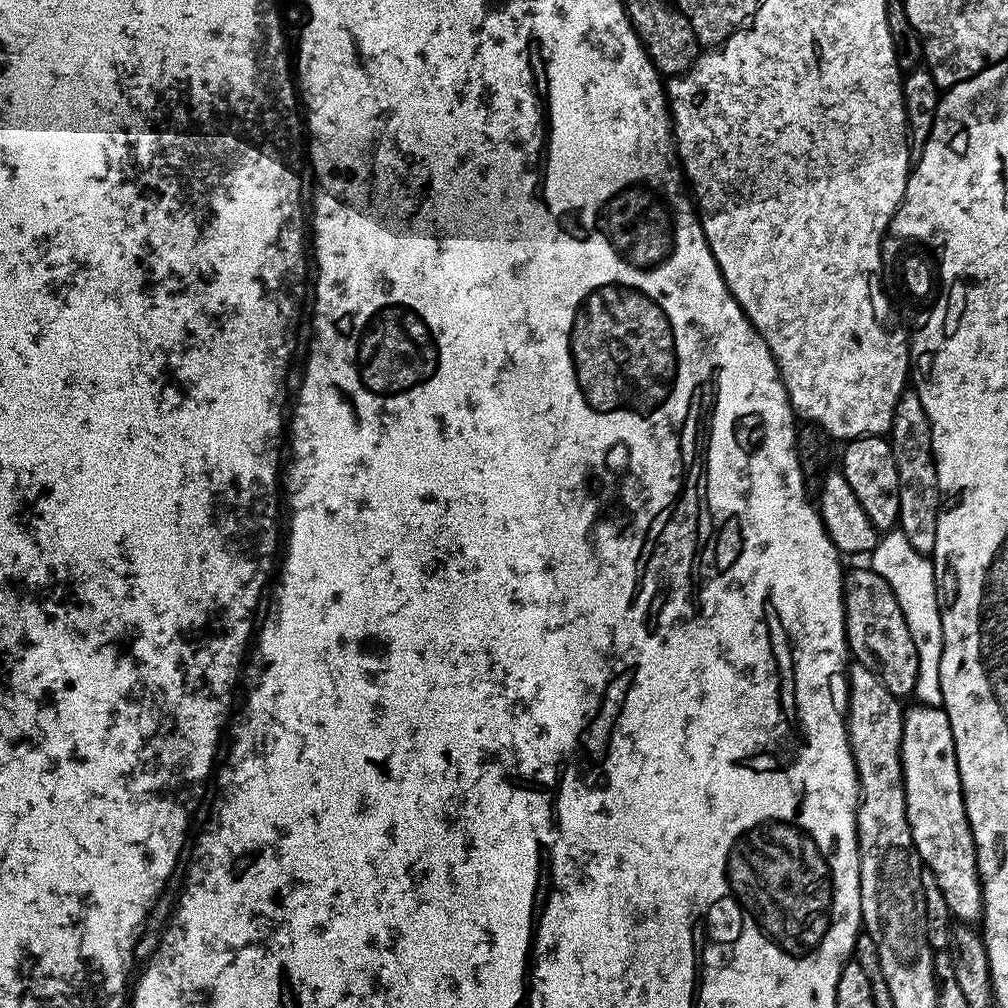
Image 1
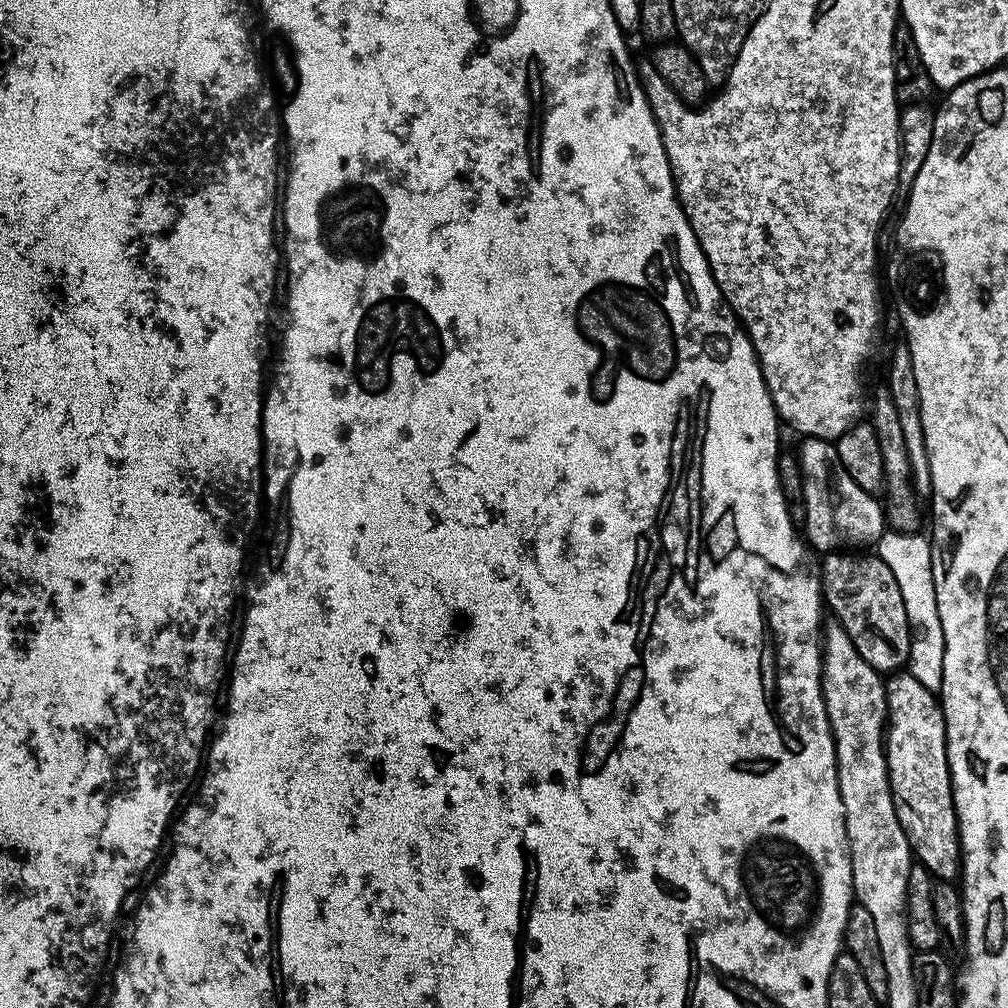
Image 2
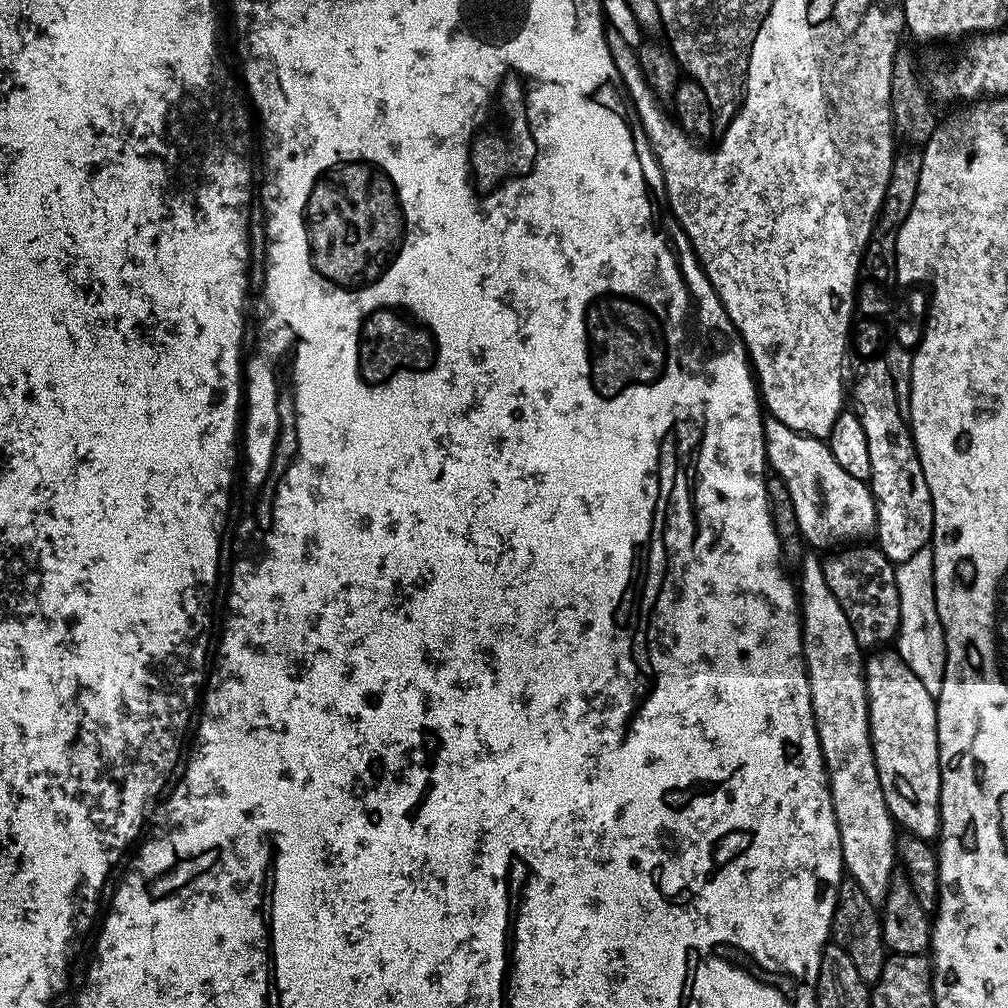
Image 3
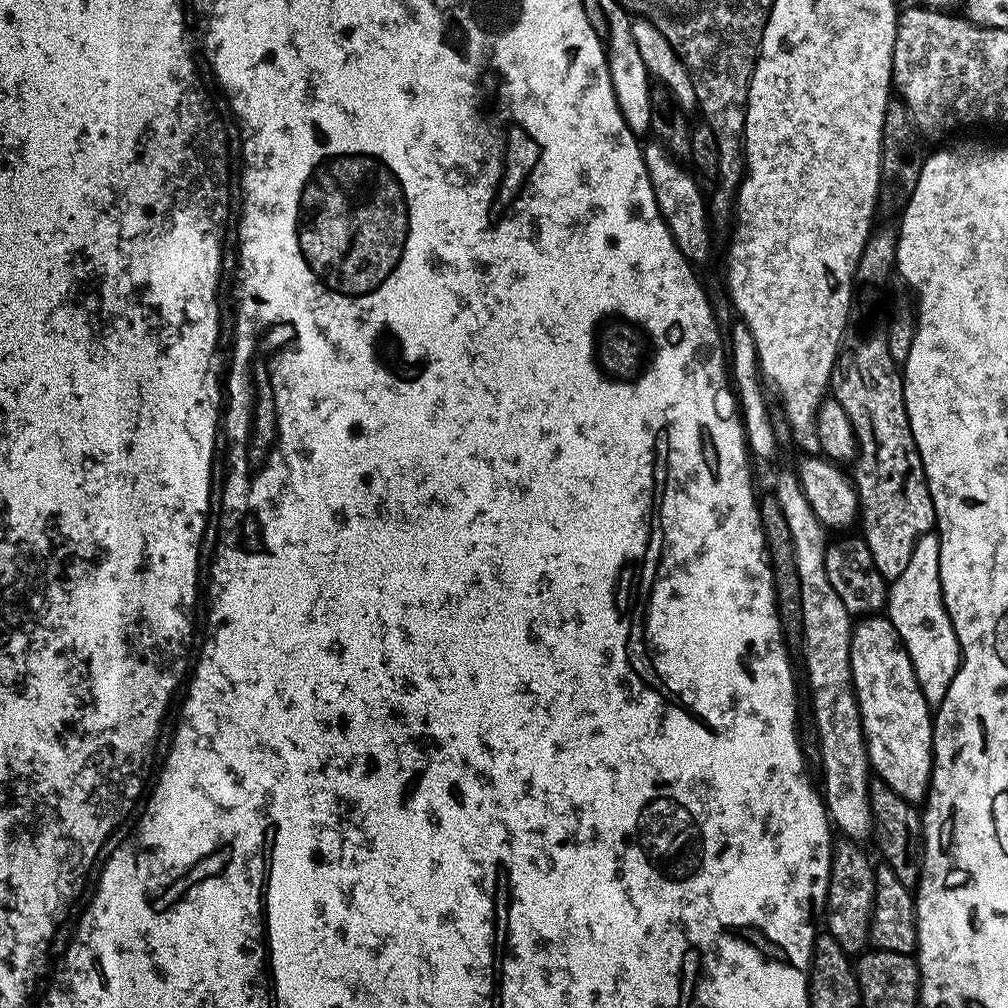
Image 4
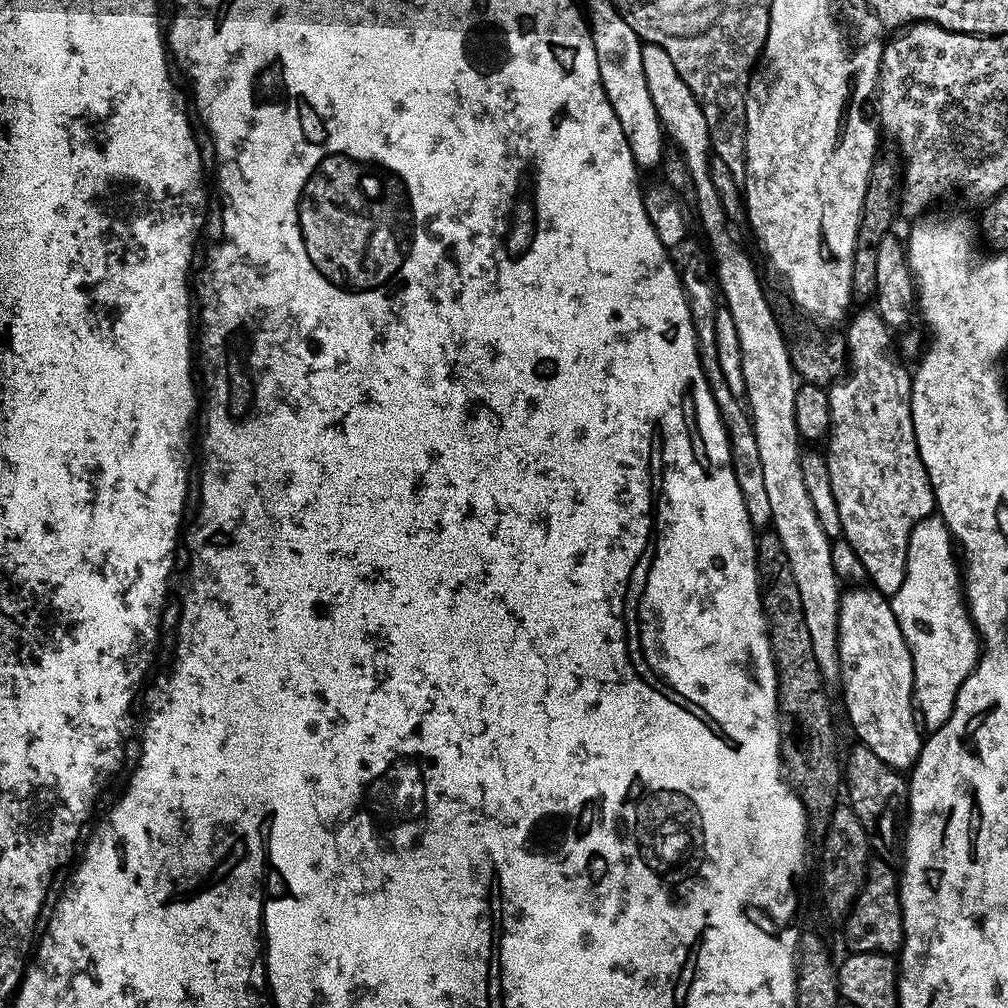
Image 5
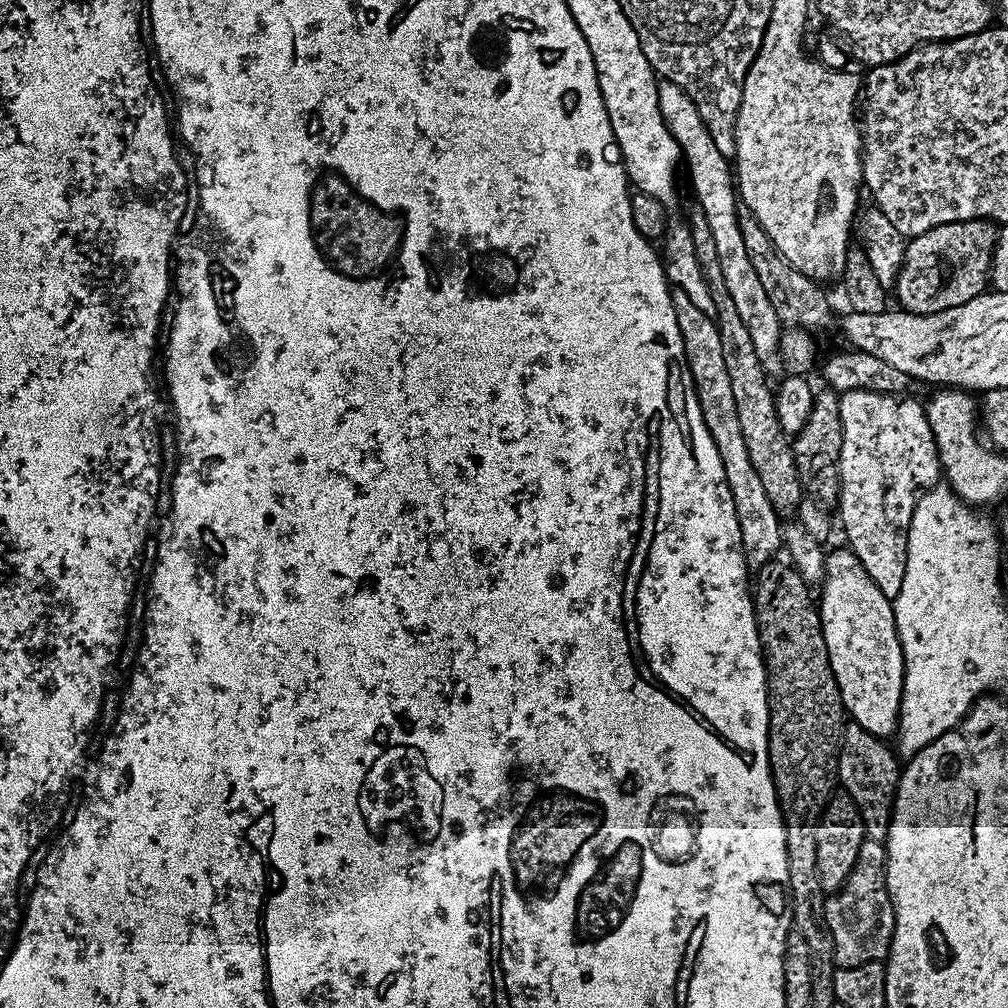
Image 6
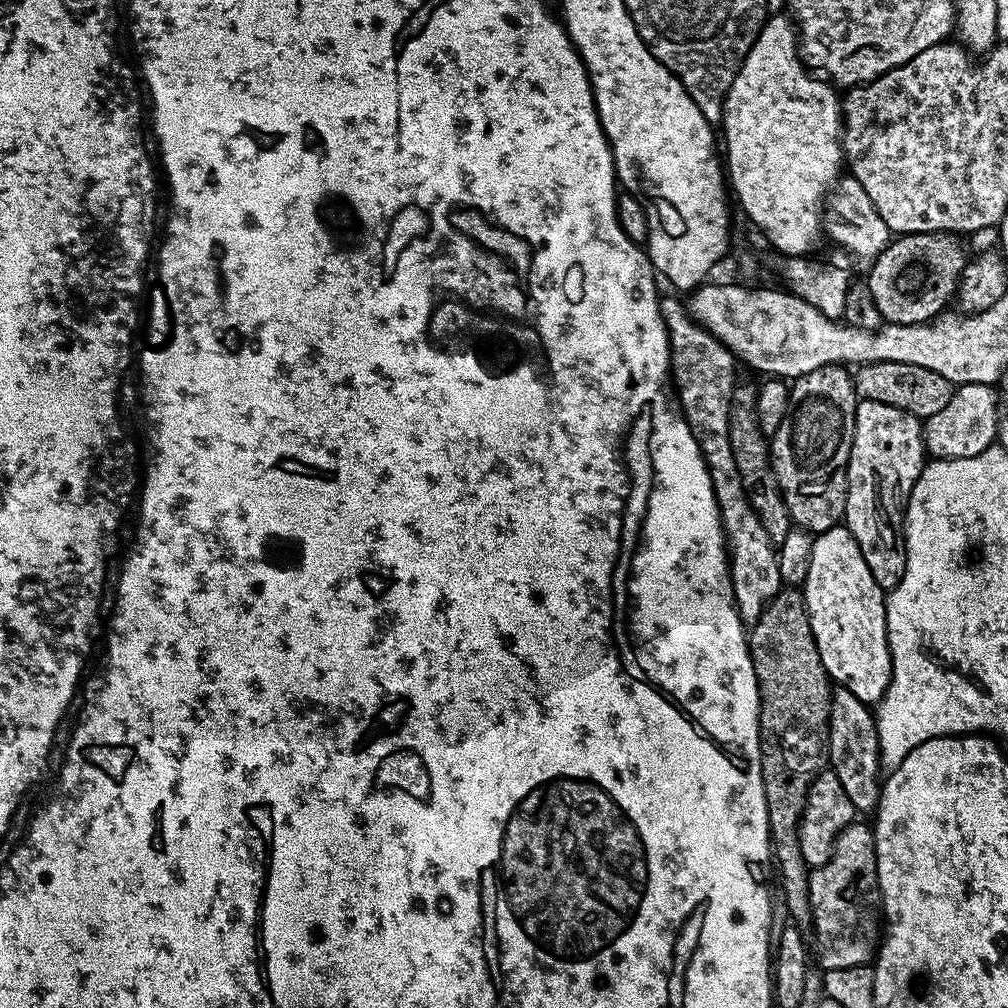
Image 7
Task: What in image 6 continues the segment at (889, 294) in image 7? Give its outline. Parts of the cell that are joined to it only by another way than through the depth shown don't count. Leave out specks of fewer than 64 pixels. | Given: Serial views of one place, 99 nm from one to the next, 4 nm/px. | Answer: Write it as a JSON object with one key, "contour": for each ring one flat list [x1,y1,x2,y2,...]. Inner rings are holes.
{"contour":[[967,220,934,226,934,230,926,230,926,234,911,237,904,245,904,261,900,273,896,275,894,293,896,292,896,300,900,303,897,305,905,312,925,316,962,306,970,302,970,298,979,296,989,283,992,248,996,244,997,231,997,225,991,220]]}

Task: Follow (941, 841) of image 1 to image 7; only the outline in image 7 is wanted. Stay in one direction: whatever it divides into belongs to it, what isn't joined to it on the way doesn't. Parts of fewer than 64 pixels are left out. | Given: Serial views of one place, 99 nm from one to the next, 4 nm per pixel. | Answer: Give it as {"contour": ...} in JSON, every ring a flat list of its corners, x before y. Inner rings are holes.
{"contour":[[847,526,827,528,812,541,810,570,802,585,814,642,833,685,875,706,892,684,892,659,886,630,886,592,874,582,862,550]]}

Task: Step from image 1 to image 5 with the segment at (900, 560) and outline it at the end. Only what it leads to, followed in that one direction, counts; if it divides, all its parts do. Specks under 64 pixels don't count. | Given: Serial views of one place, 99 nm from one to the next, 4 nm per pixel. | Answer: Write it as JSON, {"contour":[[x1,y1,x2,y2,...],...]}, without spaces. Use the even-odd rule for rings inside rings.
{"contour":[[933,514,919,520,910,534,906,578,902,586,898,586,896,593,890,597,894,618,902,630,902,638,906,638,912,655,912,695,916,711,923,727,928,730,938,729,948,721,954,698,962,682,966,682,968,675,976,669,976,662,982,651,980,637,976,627,972,625,972,618,968,615,968,606,964,599,962,568,958,560,956,564,955,558,952,557,952,548,954,552,952,534,939,515]]}

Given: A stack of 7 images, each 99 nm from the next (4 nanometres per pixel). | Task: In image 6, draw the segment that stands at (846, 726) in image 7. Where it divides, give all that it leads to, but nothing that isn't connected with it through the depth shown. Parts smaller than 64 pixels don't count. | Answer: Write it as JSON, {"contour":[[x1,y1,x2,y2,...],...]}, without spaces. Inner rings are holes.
{"contour":[[855,722,849,723,840,737,840,757,836,771,843,795,851,798,854,806,858,806,858,814,862,814,865,837,881,842,888,839,892,807,896,801,896,787,902,771,897,753,884,744,887,743,881,737,862,730,862,726]]}

